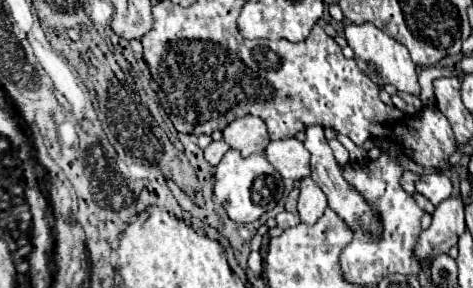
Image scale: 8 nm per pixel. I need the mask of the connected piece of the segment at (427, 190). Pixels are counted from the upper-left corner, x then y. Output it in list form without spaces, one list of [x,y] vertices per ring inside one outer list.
[[[432,173],[432,175],[422,175],[416,181],[416,191],[422,193],[428,201],[432,203],[440,203],[444,199],[450,197],[452,193],[452,183],[444,173]]]

